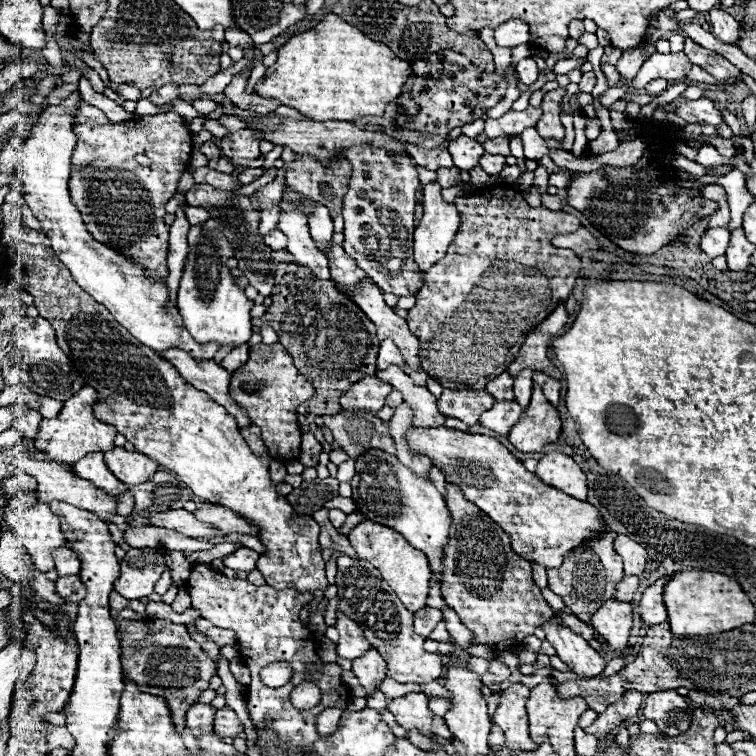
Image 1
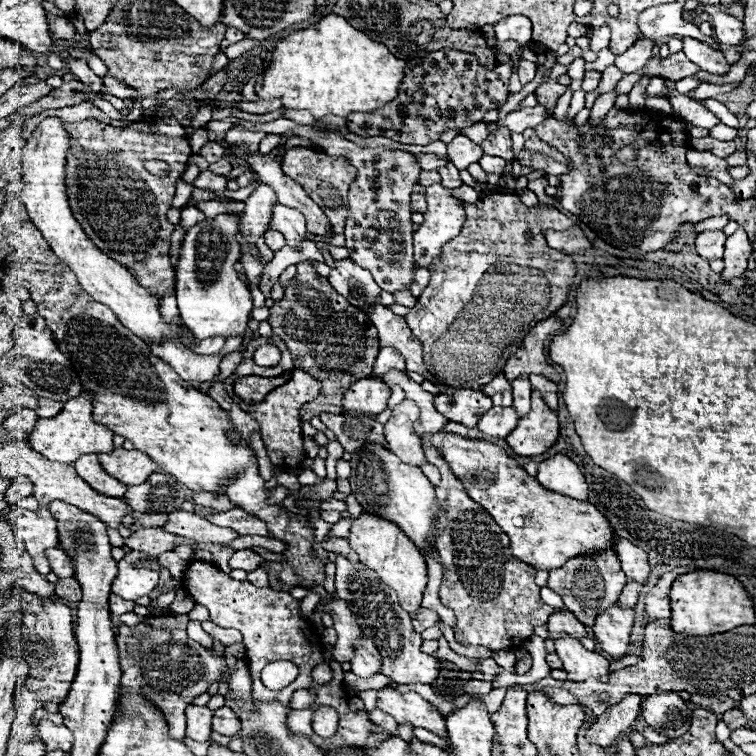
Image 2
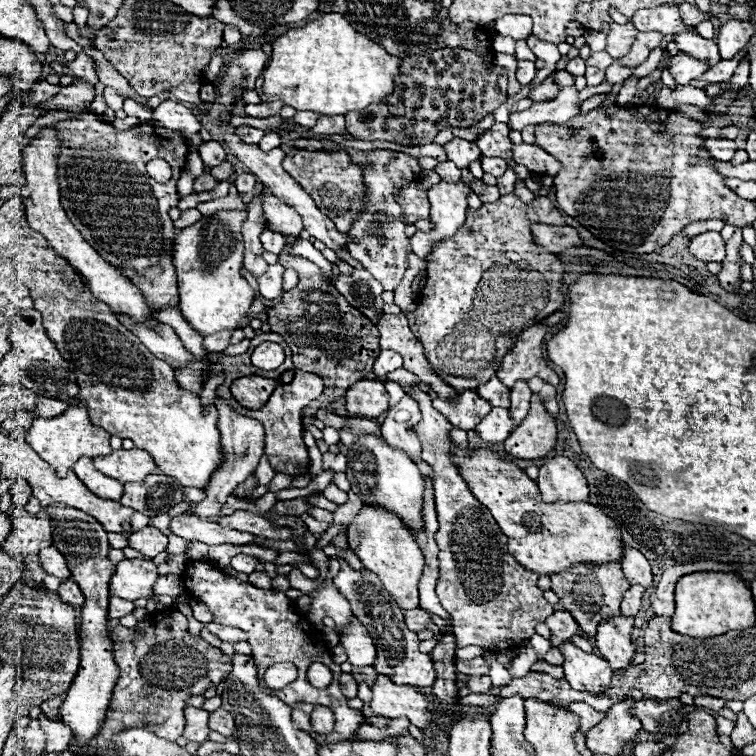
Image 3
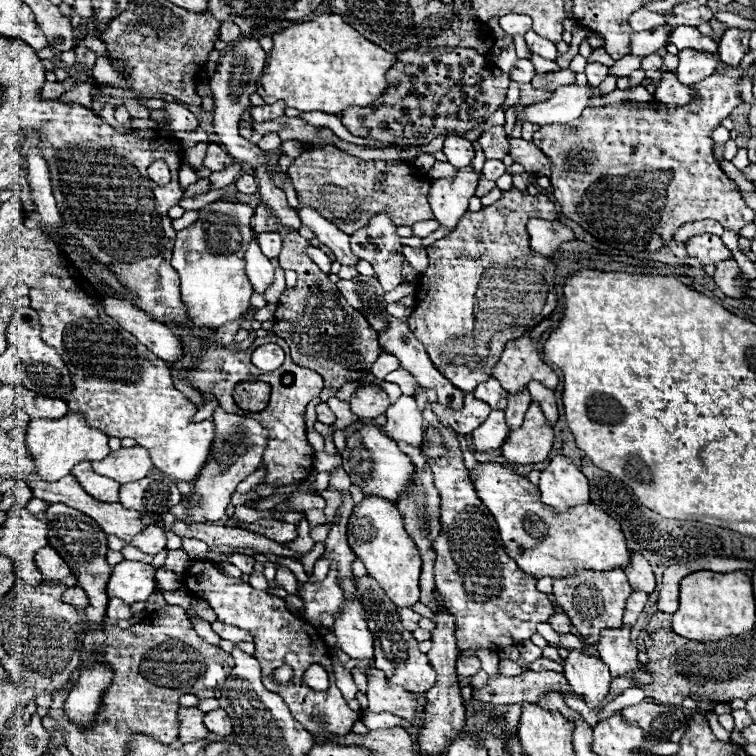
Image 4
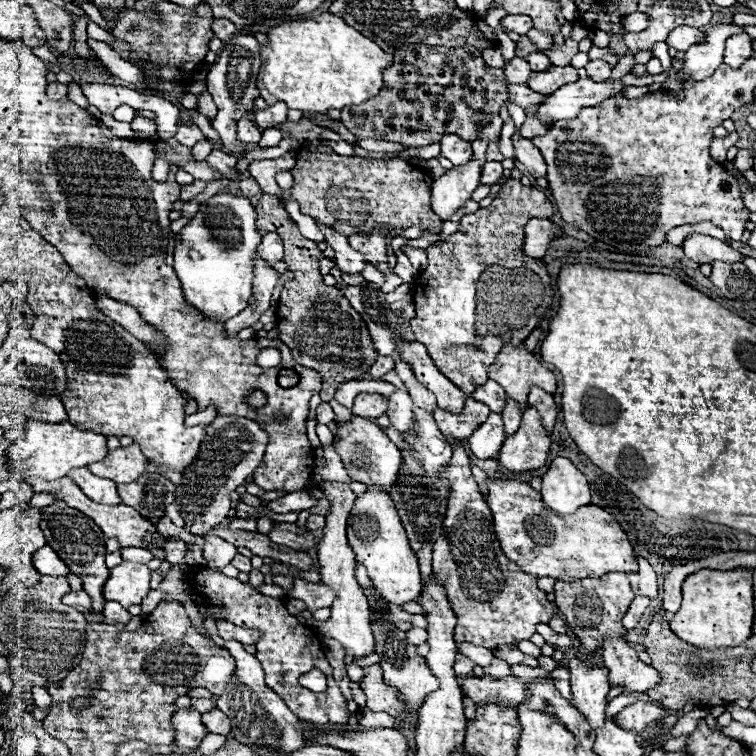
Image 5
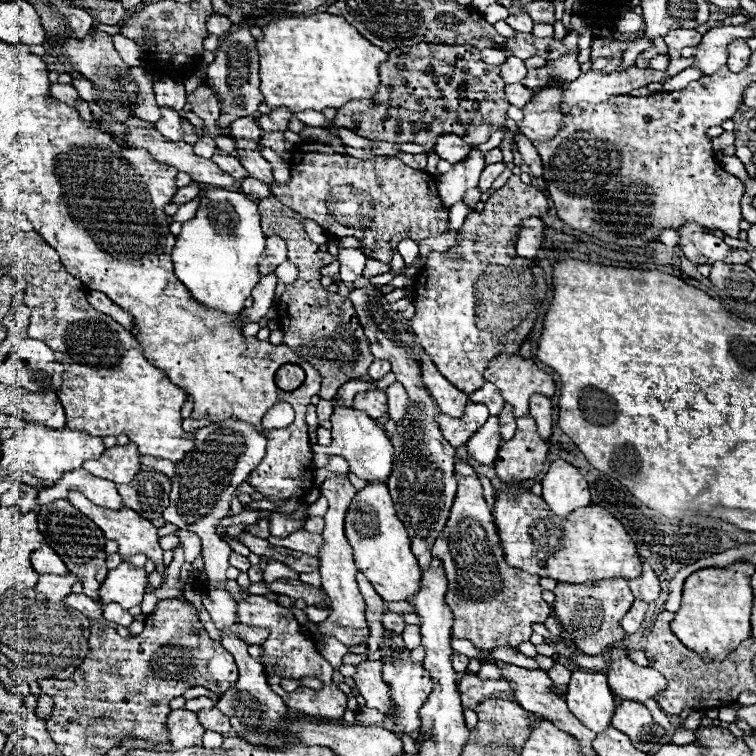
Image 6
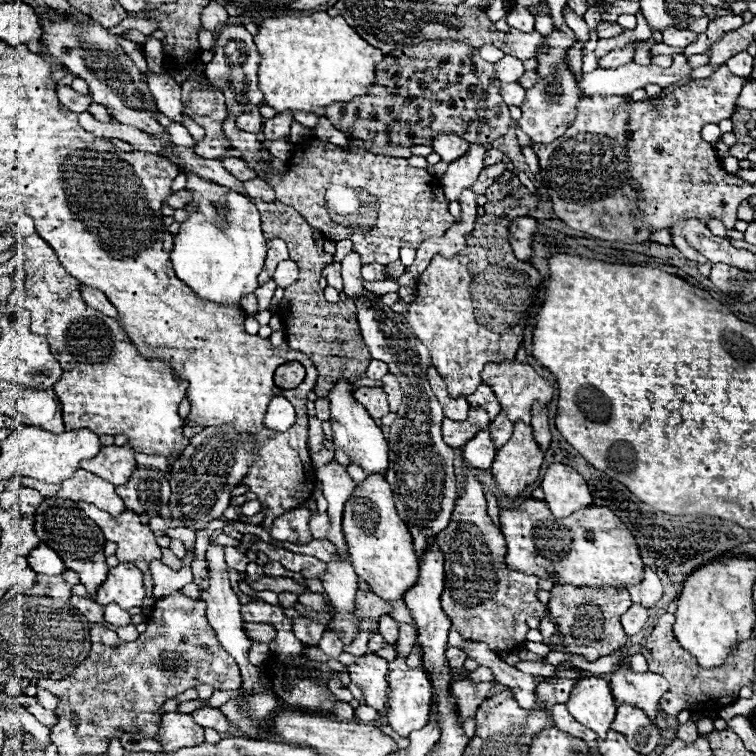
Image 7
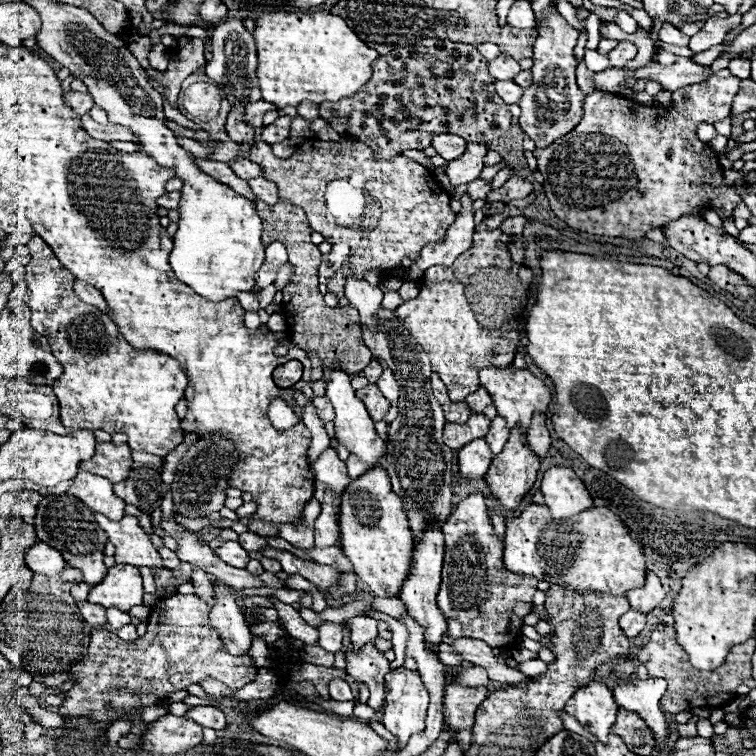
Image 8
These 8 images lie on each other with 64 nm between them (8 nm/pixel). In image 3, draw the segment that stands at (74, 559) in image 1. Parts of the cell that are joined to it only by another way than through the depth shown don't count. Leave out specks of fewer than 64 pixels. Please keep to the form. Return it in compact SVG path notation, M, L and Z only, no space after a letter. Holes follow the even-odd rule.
M54 546L40 550L40 564L42 564L42 568L44 568L48 574L52 574L52 576L56 576L56 578L62 578L62 580L70 578L68 564L66 564L64 556L62 556Z

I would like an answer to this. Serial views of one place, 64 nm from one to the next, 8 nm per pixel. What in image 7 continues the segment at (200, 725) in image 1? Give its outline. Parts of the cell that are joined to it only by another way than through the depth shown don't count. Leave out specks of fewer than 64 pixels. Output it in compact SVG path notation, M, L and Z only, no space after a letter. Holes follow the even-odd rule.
M168 712L160 720L160 732L156 740L162 744L162 752L176 752L184 746L202 744L204 728L198 726L190 714Z

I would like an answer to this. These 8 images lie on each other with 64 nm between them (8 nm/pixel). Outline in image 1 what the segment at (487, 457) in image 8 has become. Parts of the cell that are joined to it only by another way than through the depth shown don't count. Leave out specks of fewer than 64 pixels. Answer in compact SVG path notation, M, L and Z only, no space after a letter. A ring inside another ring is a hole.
M496 402L488 412L480 416L480 424L498 436L506 436L520 420L522 408L516 402Z

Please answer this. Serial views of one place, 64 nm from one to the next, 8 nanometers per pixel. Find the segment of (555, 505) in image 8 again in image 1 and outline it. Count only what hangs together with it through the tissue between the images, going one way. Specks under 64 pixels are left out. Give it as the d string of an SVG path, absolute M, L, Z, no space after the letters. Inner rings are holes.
M550 452L542 456L536 468L536 476L568 496L574 496L576 500L586 500L586 474L580 470L580 466L566 454L562 452Z

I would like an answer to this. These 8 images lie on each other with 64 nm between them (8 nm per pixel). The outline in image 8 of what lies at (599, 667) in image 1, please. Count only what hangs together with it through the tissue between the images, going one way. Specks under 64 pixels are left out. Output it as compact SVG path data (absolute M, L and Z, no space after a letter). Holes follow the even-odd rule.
M600 680L590 682L566 702L566 712L580 722L580 726L596 736L598 742L606 742L608 730L616 722L618 704L612 690Z

